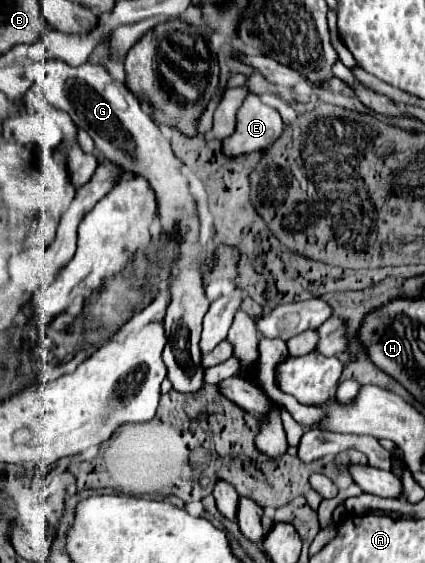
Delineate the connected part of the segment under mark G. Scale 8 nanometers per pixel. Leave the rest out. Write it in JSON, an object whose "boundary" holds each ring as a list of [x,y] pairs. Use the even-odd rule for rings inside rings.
{"boundary":[[[48,61],[46,73],[40,75],[38,85],[44,91],[44,97],[56,109],[66,111],[72,117],[72,121],[78,125],[78,129],[84,129],[92,137],[96,149],[104,155],[104,159],[112,159],[112,163],[120,163],[120,167],[124,167],[124,173],[140,175],[140,177],[148,179],[148,185],[152,185],[152,191],[156,193],[156,201],[158,201],[160,225],[162,225],[164,233],[168,237],[176,239],[176,243],[178,243],[178,263],[176,263],[172,281],[168,285],[170,305],[168,305],[166,317],[164,317],[164,333],[166,333],[168,343],[164,347],[162,359],[164,359],[166,369],[168,369],[168,379],[172,381],[176,391],[180,391],[180,393],[198,391],[204,385],[204,379],[202,379],[204,369],[200,365],[202,355],[200,355],[200,349],[198,349],[198,341],[200,341],[200,333],[202,333],[202,317],[206,315],[210,301],[204,293],[204,281],[202,281],[204,279],[204,267],[200,265],[200,253],[202,253],[200,235],[198,235],[200,217],[198,217],[198,211],[196,211],[196,199],[188,191],[188,179],[182,175],[182,161],[176,159],[176,155],[170,149],[170,141],[162,135],[160,127],[152,121],[152,117],[142,109],[140,101],[126,89],[126,85],[122,81],[116,83],[104,67],[90,65],[90,63],[84,63],[80,67],[70,67],[70,65],[64,65],[62,61]]]}

